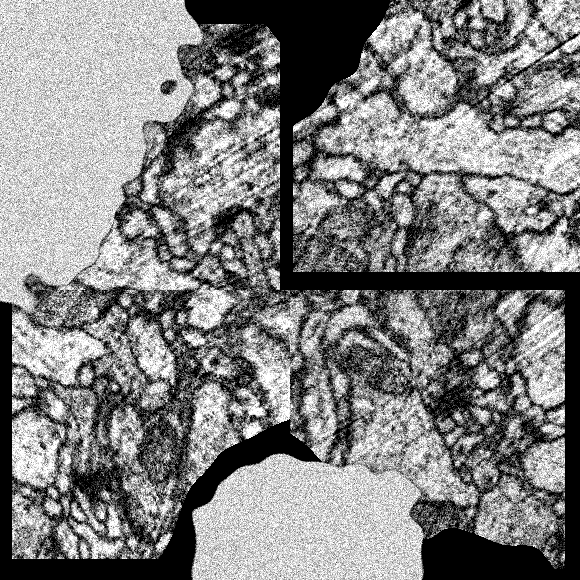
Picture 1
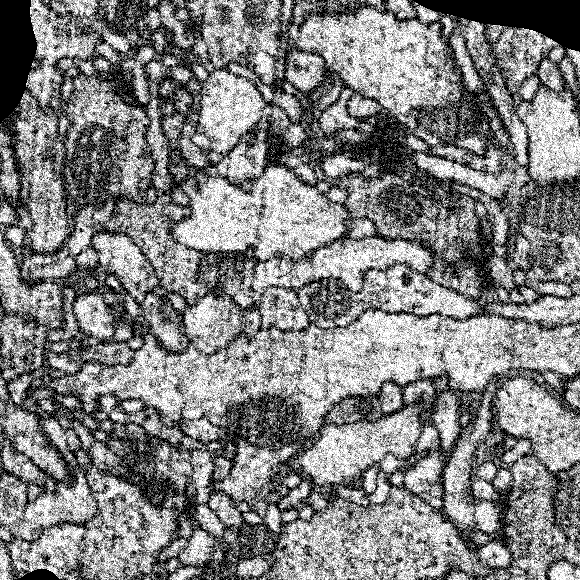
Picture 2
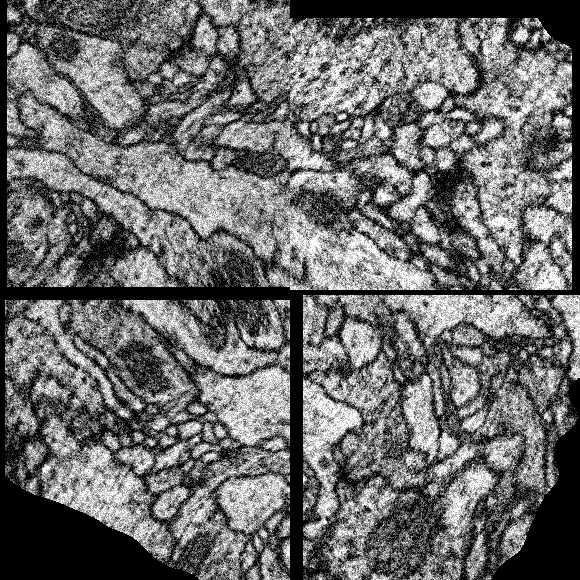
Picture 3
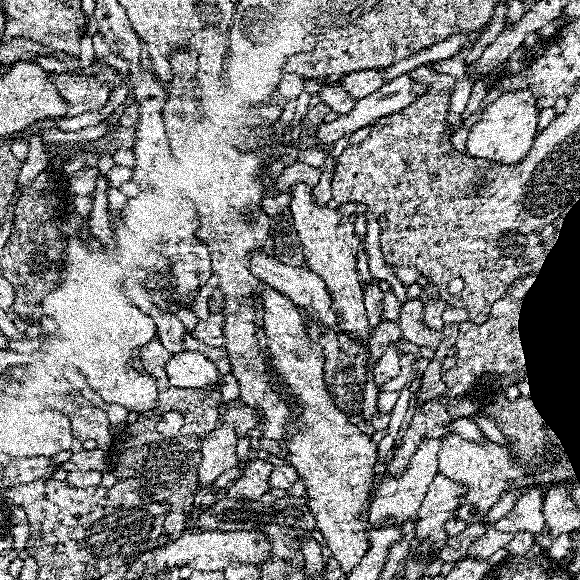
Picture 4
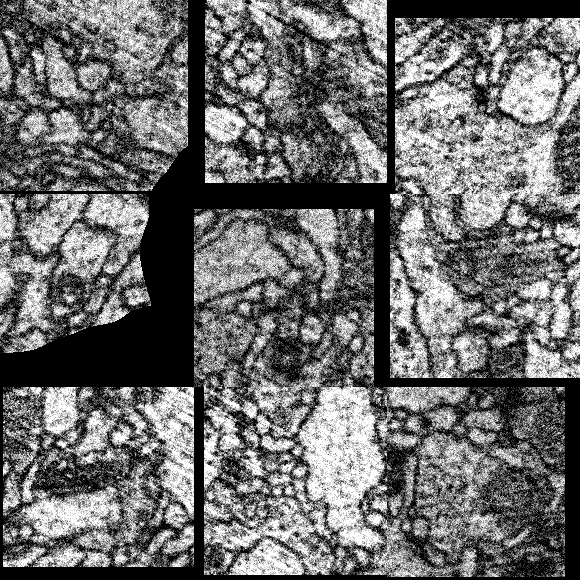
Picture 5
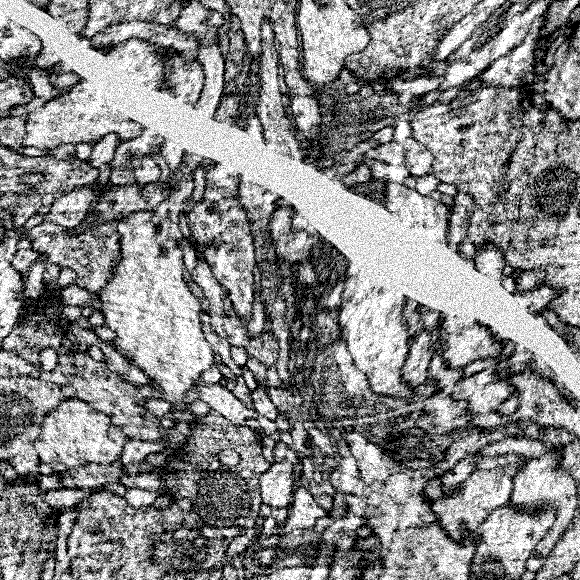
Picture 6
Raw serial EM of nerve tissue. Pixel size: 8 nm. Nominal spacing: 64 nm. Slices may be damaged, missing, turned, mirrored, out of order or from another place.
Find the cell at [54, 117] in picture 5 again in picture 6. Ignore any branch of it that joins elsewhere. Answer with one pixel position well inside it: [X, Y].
[486, 395]

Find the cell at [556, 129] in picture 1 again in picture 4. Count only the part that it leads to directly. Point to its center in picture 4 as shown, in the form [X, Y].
[274, 206]

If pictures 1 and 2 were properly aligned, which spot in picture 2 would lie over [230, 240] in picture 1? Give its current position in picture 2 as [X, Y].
[106, 439]

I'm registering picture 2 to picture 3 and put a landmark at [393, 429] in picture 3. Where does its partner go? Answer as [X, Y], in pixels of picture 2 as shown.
[151, 249]

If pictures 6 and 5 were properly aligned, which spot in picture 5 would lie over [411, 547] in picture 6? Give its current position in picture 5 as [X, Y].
[1, 258]

